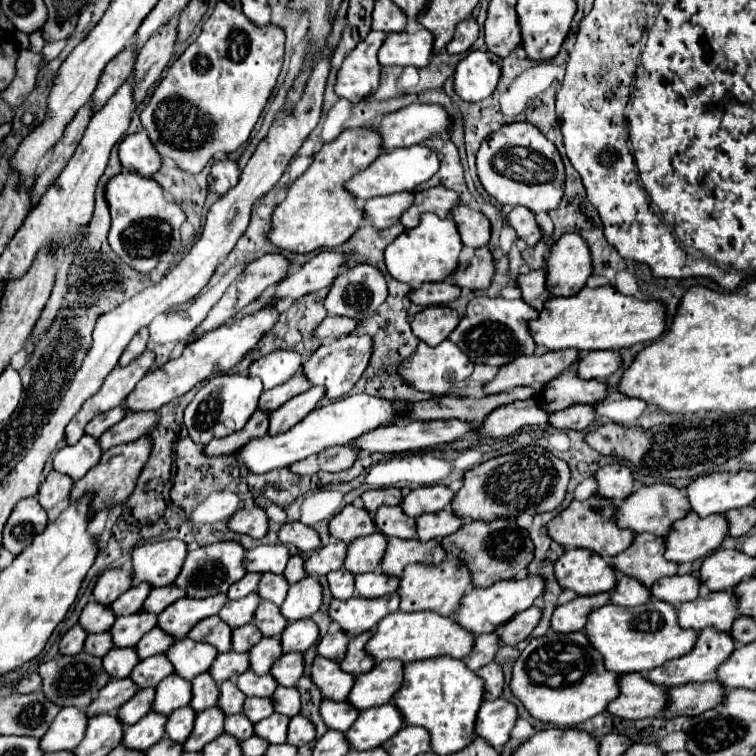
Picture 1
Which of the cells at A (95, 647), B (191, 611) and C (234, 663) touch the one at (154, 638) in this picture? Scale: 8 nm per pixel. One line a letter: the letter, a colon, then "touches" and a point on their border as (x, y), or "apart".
A: apart
B: touches (167, 632)
C: apart

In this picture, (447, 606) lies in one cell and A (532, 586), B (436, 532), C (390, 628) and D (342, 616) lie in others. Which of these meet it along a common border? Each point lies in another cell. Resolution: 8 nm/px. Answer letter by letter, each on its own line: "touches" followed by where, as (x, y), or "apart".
A: touches (461, 600)
B: apart
C: touches (426, 610)
D: touches (399, 600)

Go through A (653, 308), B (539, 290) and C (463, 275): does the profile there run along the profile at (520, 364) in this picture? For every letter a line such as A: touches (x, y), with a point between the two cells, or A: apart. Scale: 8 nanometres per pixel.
A: touches (565, 348)
B: apart
C: apart

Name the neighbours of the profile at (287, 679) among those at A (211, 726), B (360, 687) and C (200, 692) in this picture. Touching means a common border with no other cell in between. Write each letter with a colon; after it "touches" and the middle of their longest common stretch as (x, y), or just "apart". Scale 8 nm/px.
A: apart
B: apart
C: apart

